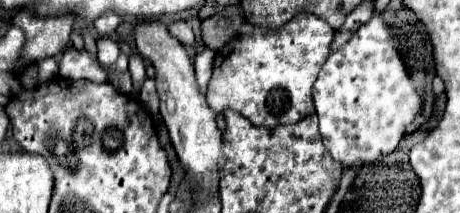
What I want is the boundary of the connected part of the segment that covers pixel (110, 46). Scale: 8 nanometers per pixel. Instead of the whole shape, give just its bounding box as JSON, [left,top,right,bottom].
[97,37,117,59]

